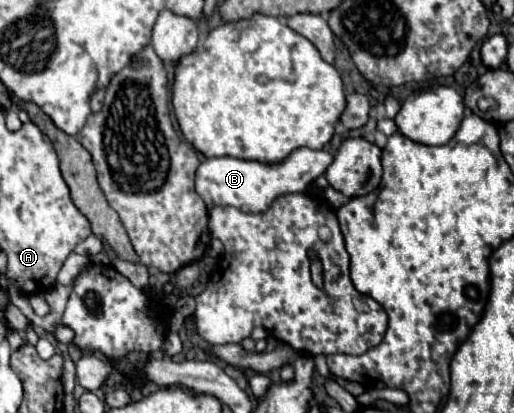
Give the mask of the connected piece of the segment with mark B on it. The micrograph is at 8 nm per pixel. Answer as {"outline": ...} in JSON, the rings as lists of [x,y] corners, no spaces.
{"outline":[[[305,147],[293,151],[287,159],[279,163],[261,163],[261,161],[247,161],[237,157],[205,159],[197,169],[195,189],[207,207],[231,205],[247,213],[261,213],[267,211],[277,197],[305,191],[315,177],[325,173],[331,161],[333,155],[329,151],[315,151]]]}

